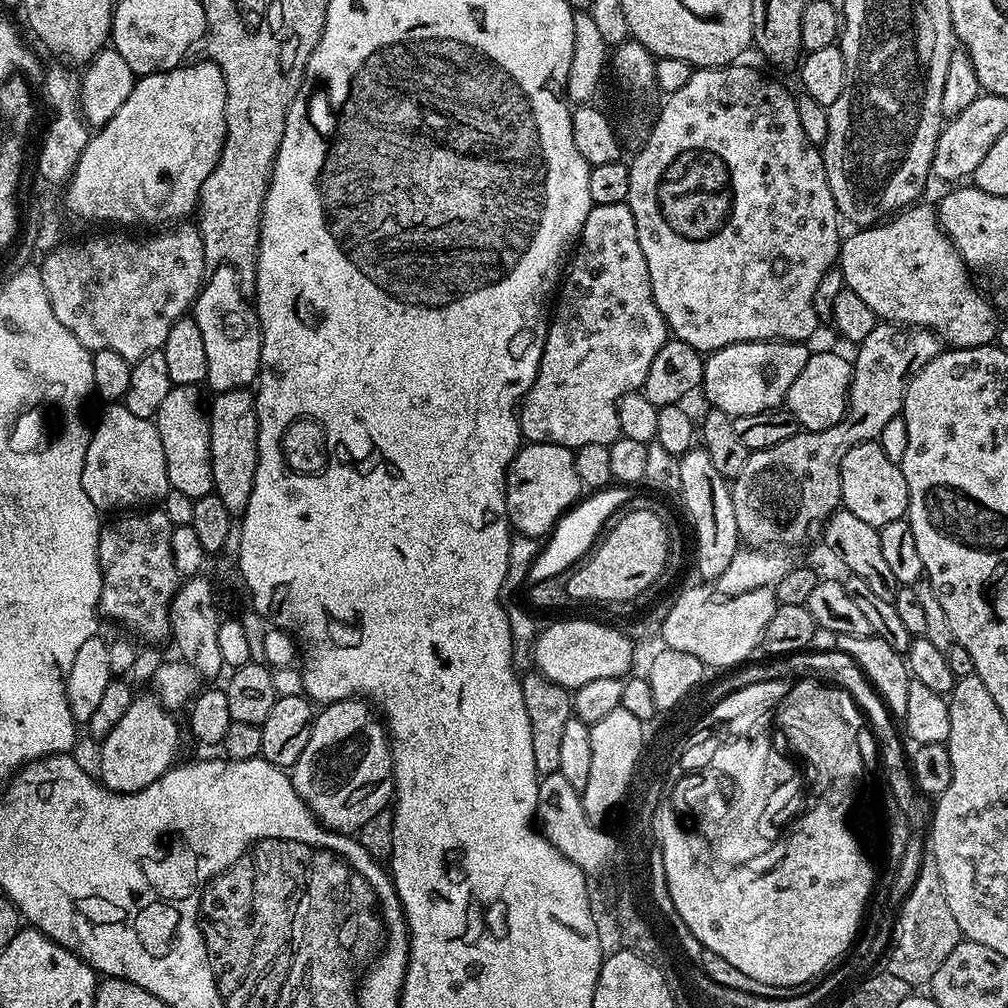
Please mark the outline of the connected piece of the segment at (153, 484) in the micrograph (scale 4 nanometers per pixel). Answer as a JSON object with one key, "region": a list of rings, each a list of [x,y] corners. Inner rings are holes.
{"region":[[[146,418],[123,419],[104,420],[97,428],[95,425],[91,429],[92,437],[82,466],[82,490],[86,490],[86,498],[90,498],[90,502],[94,502],[98,510],[136,510],[141,506],[152,506],[163,501],[170,491],[166,474],[166,454],[162,450],[162,438],[158,438],[155,423]]]}

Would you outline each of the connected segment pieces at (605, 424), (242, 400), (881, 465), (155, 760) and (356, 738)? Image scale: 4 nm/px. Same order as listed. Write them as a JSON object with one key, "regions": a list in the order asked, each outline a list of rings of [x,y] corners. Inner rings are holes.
{"regions":[[[[627,202],[614,206],[593,204],[590,214],[586,214],[586,222],[580,231],[579,241],[567,261],[566,271],[558,285],[558,295],[554,300],[554,315],[548,325],[548,337],[542,350],[536,381],[530,386],[530,390],[525,394],[518,408],[521,437],[534,444],[561,444],[562,447],[573,450],[591,444],[610,445],[620,439],[618,402],[627,392],[643,389],[646,374],[650,374],[650,362],[654,362],[654,354],[658,354],[658,350],[662,350],[662,346],[669,338],[668,323],[665,322],[664,315],[660,313],[654,302],[654,294],[650,286],[650,270],[646,270],[646,254],[642,254],[642,246],[638,246],[638,226],[634,226],[634,214],[630,210],[630,206]]],[[[239,388],[213,395],[207,409],[210,422],[210,454],[212,455],[212,486],[214,495],[222,498],[222,506],[226,506],[233,518],[243,517],[246,506],[250,502],[250,490],[254,490],[254,474],[258,466],[258,414],[256,398],[248,388]]],[[[867,440],[850,450],[846,450],[846,458],[842,458],[840,467],[842,486],[840,502],[850,514],[862,518],[862,522],[870,522],[870,526],[880,529],[886,522],[905,519],[908,511],[908,491],[906,478],[899,464],[890,462],[876,440]]],[[[155,694],[149,696],[137,695],[130,702],[130,710],[122,714],[122,719],[109,730],[103,737],[100,748],[99,779],[105,788],[112,792],[141,792],[150,782],[162,778],[168,773],[169,768],[177,763],[176,751],[180,748],[180,728],[171,711],[160,703],[160,697]]],[[[363,699],[339,700],[333,704],[325,704],[315,713],[312,721],[312,729],[310,730],[310,738],[306,741],[306,750],[302,750],[302,758],[298,758],[298,762],[290,769],[292,785],[294,790],[306,802],[306,806],[316,815],[316,819],[328,829],[329,832],[343,832],[345,834],[359,833],[362,826],[366,826],[366,822],[370,822],[370,818],[374,818],[374,814],[385,811],[393,803],[394,800],[394,781],[392,779],[392,746],[390,737],[386,731],[385,725],[382,723],[381,717]]]]}

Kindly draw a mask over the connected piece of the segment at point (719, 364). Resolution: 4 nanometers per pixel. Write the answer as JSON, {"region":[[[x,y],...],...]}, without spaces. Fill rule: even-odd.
{"region":[[[755,340],[754,342],[738,342],[716,352],[704,356],[704,383],[702,393],[709,400],[712,408],[722,410],[733,418],[746,414],[762,414],[762,410],[774,410],[787,401],[790,386],[794,386],[794,378],[802,374],[802,366],[806,366],[810,355],[809,345],[794,340]]]}

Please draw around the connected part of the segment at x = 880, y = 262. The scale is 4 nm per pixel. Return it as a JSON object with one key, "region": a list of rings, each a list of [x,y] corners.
{"region":[[[924,202],[909,206],[887,222],[864,226],[845,235],[840,241],[838,257],[840,273],[844,275],[844,287],[858,294],[870,310],[884,322],[901,326],[927,328],[936,333],[945,345],[954,348],[973,348],[991,344],[998,336],[997,309],[972,285],[968,277],[969,265],[964,263],[960,251],[952,245],[952,239],[940,227],[940,218],[935,207],[927,208]]]}

